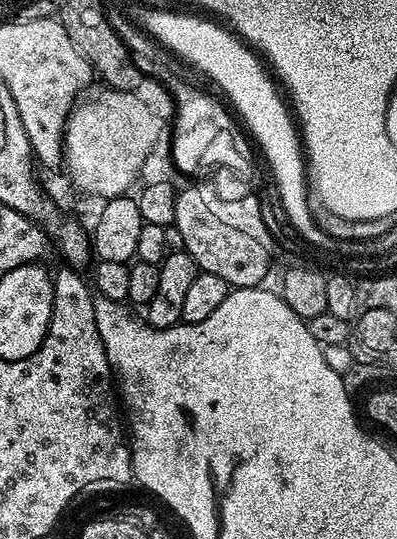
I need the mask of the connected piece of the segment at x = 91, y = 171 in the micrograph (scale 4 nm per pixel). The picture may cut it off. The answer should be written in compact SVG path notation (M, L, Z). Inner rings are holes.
M131 89L129 113L85 113L85 107L76 104L63 132L63 163L71 174L72 185L87 195L96 195L99 201L126 196L142 173L163 127L164 120Z

